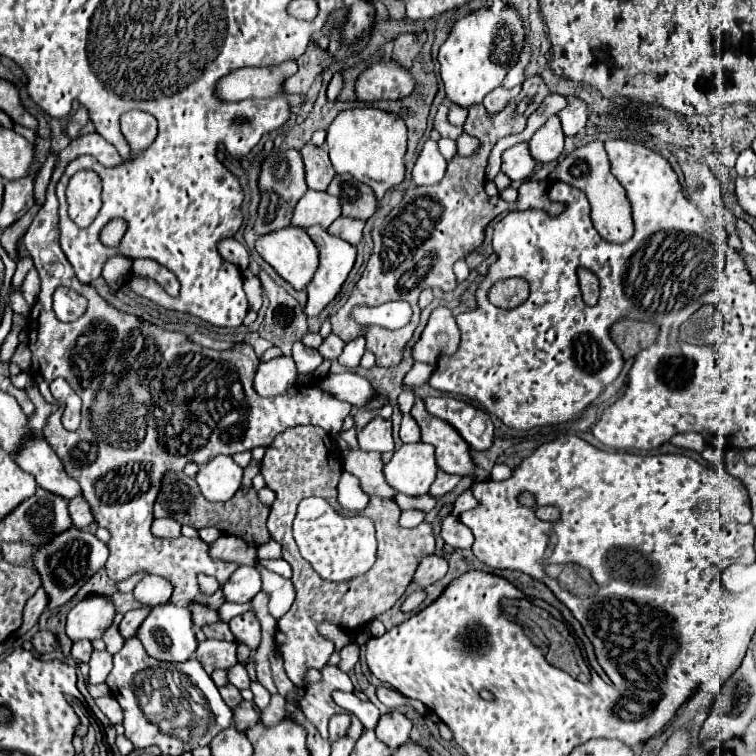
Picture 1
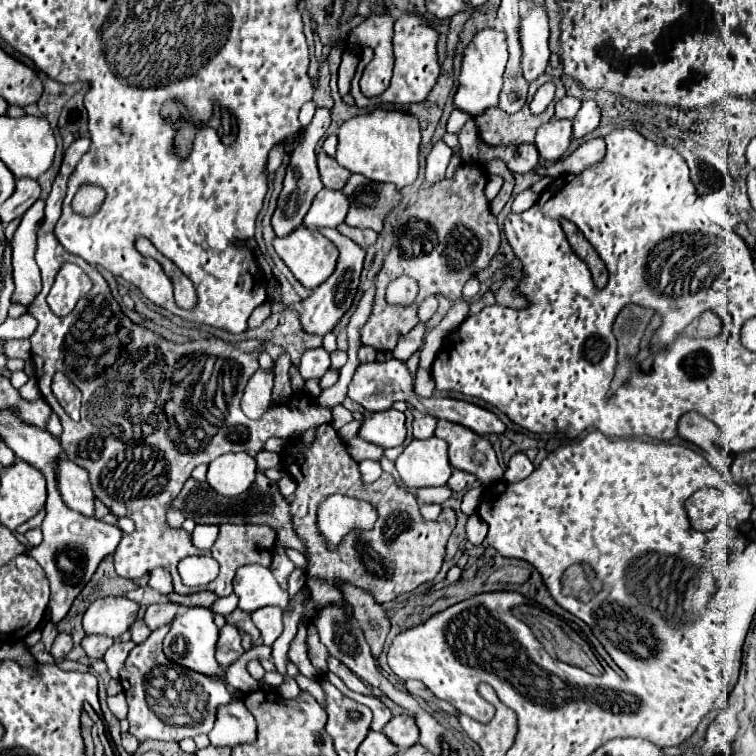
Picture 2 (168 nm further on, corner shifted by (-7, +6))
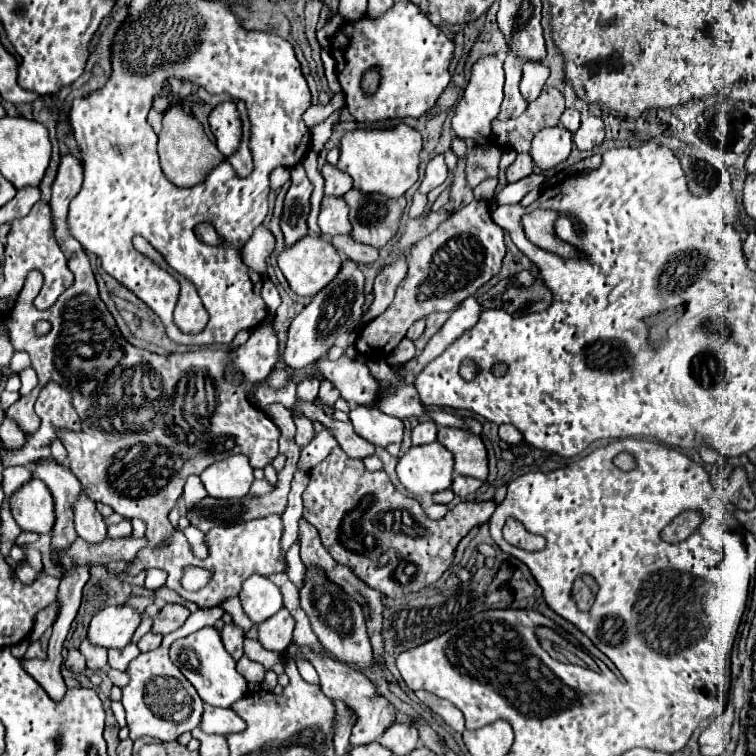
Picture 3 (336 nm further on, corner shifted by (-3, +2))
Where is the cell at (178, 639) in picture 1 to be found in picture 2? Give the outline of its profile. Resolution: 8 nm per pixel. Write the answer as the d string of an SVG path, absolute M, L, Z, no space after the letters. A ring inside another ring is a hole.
M192 606L184 614L174 616L174 620L170 622L170 630L164 638L164 654L172 662L182 664L190 670L196 670L196 672L202 672L208 676L220 676L220 668L214 658L216 640L218 640L218 628L214 624L214 614L208 608Z

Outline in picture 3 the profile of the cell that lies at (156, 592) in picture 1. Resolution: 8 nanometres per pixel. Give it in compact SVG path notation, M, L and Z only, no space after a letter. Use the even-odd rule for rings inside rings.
M150 568L146 570L146 588L148 590L158 590L166 584L166 572L164 570L158 570L158 568Z

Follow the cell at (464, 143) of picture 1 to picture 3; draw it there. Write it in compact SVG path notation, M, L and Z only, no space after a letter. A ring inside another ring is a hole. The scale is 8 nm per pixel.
M518 154L514 164L510 164L508 170L506 170L506 180L508 182L518 182L518 180L530 176L532 170L534 170L534 162L532 162L530 154Z

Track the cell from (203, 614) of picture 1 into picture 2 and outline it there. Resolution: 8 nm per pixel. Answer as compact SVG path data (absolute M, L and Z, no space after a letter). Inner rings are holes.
M204 590L204 592L194 592L194 594L188 594L188 596L180 596L176 592L168 594L166 596L170 602L176 602L180 606L204 606L204 608L212 608L212 604L216 602L216 594L210 592L210 590Z

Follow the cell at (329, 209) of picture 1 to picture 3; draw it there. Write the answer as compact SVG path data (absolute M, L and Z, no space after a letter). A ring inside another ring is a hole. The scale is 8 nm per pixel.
M326 196L322 200L322 212L318 218L318 226L324 238L334 238L338 234L350 234L352 224L348 220L348 204L342 198Z

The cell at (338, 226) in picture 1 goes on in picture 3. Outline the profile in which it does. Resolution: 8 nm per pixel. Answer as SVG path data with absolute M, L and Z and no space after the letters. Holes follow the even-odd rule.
M334 236L332 244L336 246L336 250L338 250L344 258L348 258L348 260L352 260L352 262L356 262L356 264L372 264L372 262L376 262L378 256L380 256L376 248L364 246L364 244L356 244L350 236Z

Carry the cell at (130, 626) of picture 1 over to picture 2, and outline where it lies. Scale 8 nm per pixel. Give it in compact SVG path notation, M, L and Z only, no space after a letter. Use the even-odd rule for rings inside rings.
M160 602L160 604L152 604L146 608L146 614L144 614L144 622L150 630L156 630L160 626L166 626L168 620L172 620L172 616L176 616L178 612L178 604L172 604L172 602Z

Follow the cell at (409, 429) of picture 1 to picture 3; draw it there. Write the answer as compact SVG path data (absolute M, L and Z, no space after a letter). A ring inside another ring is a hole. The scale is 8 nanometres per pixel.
M428 420L428 422L420 422L414 430L412 430L412 446L420 446L420 444L430 444L436 440L436 432L438 426Z

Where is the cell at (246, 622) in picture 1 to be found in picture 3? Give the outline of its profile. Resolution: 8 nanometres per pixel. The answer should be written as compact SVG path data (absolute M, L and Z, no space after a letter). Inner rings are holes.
M280 608L272 618L258 624L258 640L266 650L284 652L292 642L294 618L286 608Z

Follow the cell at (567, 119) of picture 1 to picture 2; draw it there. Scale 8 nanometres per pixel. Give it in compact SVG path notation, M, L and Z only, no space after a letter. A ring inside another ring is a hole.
M584 100L578 114L574 116L572 124L574 124L574 136L582 138L584 134L592 132L600 122L600 108L594 100Z

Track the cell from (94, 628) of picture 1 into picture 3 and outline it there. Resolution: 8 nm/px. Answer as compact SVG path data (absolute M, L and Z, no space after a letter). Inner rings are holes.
M128 604L108 606L92 618L88 628L88 640L94 646L102 648L124 648L130 644L140 622L142 616L140 612L136 612L136 608Z

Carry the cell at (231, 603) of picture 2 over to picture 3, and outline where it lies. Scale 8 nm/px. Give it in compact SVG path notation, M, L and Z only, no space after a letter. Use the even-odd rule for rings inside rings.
M218 606L216 608L200 608L186 620L184 628L178 628L176 632L166 634L160 648L140 654L136 660L132 660L132 664L128 666L130 684L122 688L122 694L124 694L122 704L126 708L126 720L128 720L132 740L136 740L140 736L152 736L162 742L172 742L180 734L192 732L200 724L204 702L200 700L200 696L196 694L192 684L188 684L188 680L182 676L180 668L176 668L176 664L170 662L168 650L174 640L186 638L192 632L202 630L204 626L214 626L214 622L218 618L222 618L222 614L224 614L224 610Z

